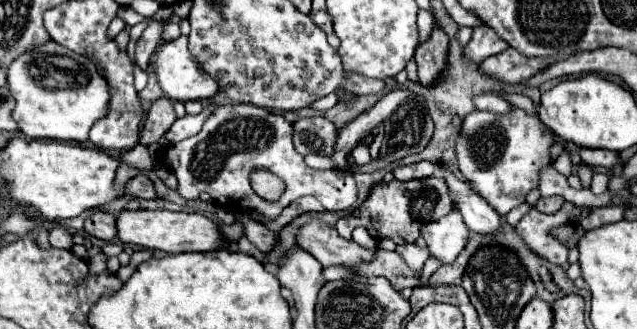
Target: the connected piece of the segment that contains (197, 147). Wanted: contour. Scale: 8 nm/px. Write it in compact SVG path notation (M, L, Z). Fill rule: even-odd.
M225 104L213 112L203 124L201 132L189 136L163 152L163 162L177 174L179 194L187 200L199 198L199 192L207 192L215 202L231 212L259 210L267 218L277 214L301 196L315 196L325 210L347 210L357 200L357 186L347 170L313 170L303 162L303 156L293 148L291 122L281 114L247 106ZM265 168L285 182L285 192L279 200L267 202L251 188L251 172Z

